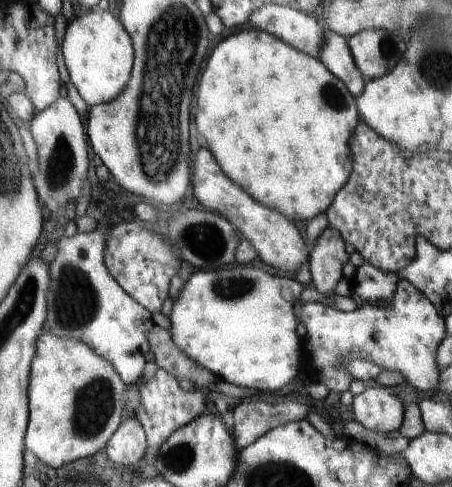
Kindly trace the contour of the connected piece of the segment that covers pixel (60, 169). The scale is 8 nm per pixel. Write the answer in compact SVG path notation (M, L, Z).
M63 95L50 107L36 112L31 121L30 132L37 145L38 170L34 174L35 188L42 198L42 203L47 204L47 210L55 214L59 208L64 208L69 202L79 202L83 182L88 178L87 168L87 137L85 128L73 108L73 104Z

